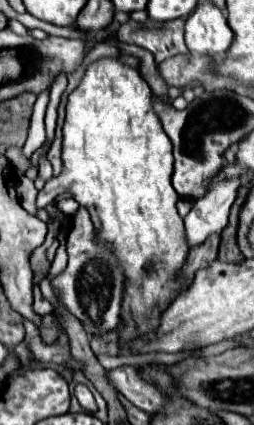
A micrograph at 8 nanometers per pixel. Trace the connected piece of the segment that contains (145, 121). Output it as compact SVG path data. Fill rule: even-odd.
M102 57L98 61L94 61L92 65L88 65L80 85L70 93L68 97L68 105L66 105L66 121L64 121L64 143L62 143L62 173L52 177L50 181L46 181L46 185L42 187L42 191L38 193L38 207L46 207L48 203L52 203L58 195L62 193L72 193L72 197L90 211L92 215L92 221L96 225L96 235L98 239L102 241L108 241L112 243L118 259L122 261L122 267L126 271L126 291L124 291L124 303L122 303L122 319L124 319L124 331L118 339L118 345L130 341L130 339L136 339L140 335L144 335L146 331L154 331L160 323L160 313L170 305L170 299L178 293L178 285L174 283L174 277L178 273L178 269L184 265L186 261L186 255L188 255L188 249L186 249L186 237L184 237L184 223L182 223L182 217L178 215L176 211L176 201L178 201L178 193L174 191L172 183L170 183L170 177L172 177L172 143L168 139L168 135L164 133L164 127L158 119L158 113L154 111L154 95L152 95L152 89L148 87L148 83L140 77L138 69L126 65L120 61L120 57ZM146 263L152 263L154 265L154 271L148 275L142 267Z

